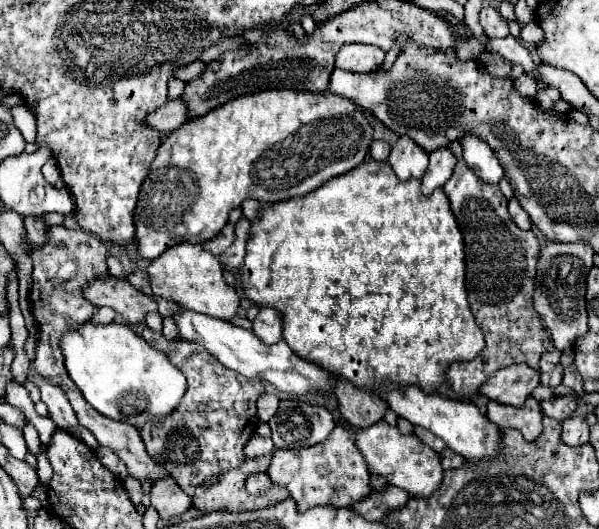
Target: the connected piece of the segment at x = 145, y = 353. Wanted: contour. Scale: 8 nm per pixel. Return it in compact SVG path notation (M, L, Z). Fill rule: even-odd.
M86 321L78 329L70 329L60 337L60 349L64 355L64 365L70 375L70 379L76 383L76 387L82 391L84 399L104 417L116 419L116 421L126 421L130 425L144 425L150 417L156 415L168 415L176 405L180 403L182 395L186 393L186 379L178 367L174 367L168 357L150 347L138 333L134 333L128 325L124 323L92 323Z

